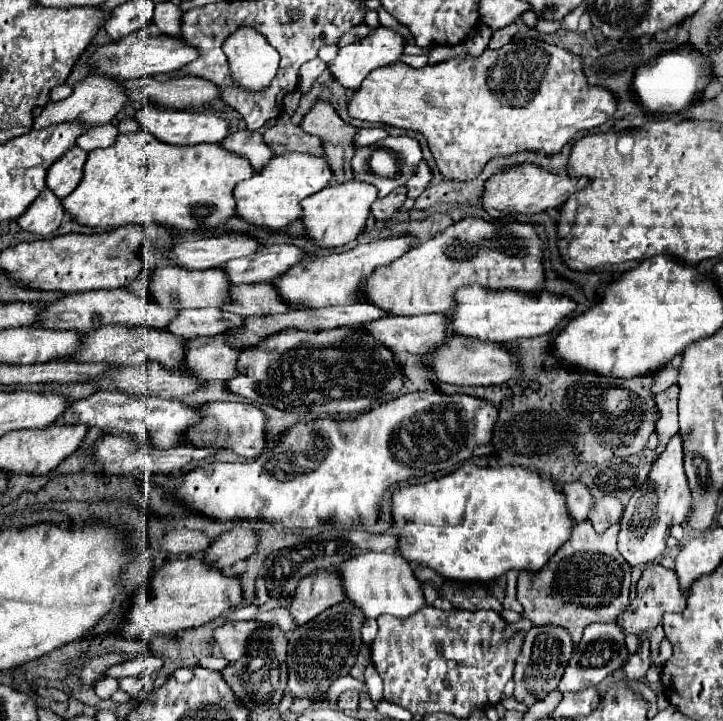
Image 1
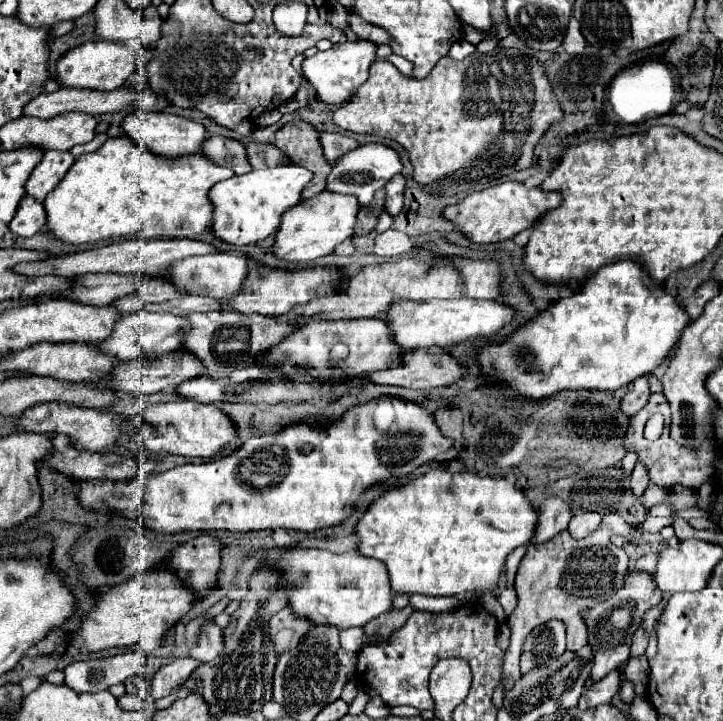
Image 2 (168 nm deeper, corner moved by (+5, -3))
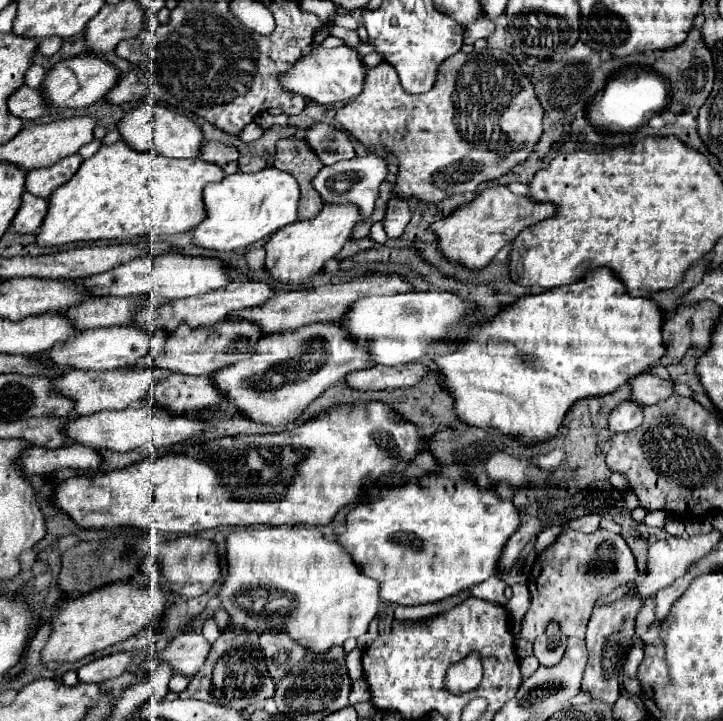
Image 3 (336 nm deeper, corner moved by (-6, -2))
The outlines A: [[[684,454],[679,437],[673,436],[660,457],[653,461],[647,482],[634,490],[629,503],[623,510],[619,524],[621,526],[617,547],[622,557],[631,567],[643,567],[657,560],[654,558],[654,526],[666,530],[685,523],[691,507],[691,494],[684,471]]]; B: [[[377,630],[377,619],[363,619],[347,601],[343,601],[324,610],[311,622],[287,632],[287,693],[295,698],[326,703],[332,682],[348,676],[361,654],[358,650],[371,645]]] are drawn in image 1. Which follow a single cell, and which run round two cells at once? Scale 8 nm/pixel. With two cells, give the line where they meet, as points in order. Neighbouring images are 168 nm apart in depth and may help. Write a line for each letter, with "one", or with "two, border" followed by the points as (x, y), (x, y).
A: one
B: two, border (365, 619), (361, 623), (360, 629), (360, 638), (363, 645)

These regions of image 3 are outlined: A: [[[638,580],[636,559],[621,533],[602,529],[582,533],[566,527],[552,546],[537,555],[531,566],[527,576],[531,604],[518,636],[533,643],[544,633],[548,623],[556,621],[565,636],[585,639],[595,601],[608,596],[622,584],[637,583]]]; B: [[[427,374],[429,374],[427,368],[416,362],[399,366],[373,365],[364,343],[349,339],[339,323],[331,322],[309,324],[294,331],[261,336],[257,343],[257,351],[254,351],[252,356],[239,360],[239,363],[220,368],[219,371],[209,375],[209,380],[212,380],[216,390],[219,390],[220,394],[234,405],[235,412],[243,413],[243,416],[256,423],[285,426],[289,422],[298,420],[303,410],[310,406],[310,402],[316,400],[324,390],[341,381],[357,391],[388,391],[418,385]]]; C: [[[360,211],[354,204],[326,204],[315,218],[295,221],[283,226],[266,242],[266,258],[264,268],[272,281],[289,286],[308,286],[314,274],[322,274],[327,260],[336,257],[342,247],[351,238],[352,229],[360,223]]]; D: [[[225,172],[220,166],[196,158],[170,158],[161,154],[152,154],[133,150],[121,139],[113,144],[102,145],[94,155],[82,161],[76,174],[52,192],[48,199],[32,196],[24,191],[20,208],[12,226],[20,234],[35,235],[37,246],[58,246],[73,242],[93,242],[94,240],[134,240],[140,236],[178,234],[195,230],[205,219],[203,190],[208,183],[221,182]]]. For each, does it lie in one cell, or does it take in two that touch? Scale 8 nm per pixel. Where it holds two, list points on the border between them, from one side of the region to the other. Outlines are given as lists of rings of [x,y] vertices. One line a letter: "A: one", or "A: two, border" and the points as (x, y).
A: one
B: two, border (372, 365), (352, 371), (344, 380)
C: one
D: two, border (47, 199), (46, 215), (38, 231), (34, 234)

